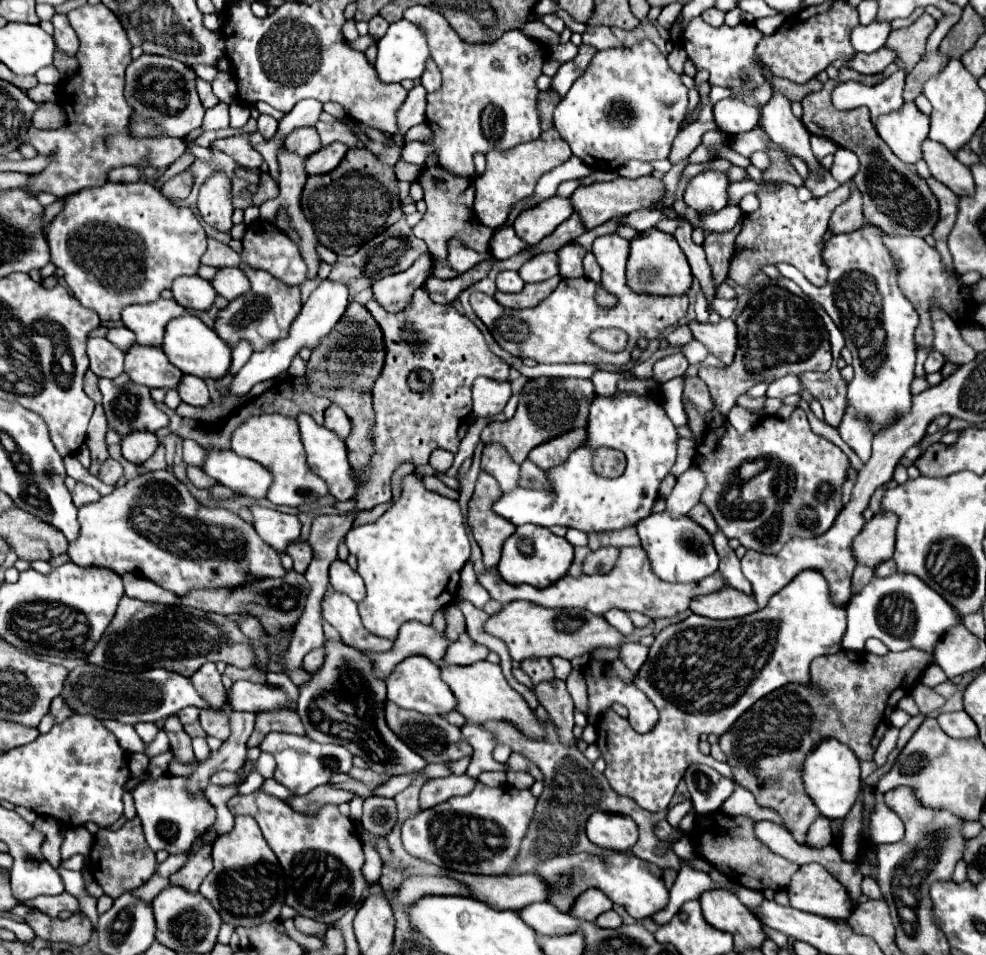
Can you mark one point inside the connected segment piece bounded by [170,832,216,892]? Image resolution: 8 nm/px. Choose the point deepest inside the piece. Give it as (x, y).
(190, 877)

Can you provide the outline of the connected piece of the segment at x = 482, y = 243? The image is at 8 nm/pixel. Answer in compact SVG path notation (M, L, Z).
M438 166L438 168L426 168L418 180L424 186L424 202L428 204L428 210L426 210L424 218L414 226L414 234L428 244L428 252L434 256L432 276L452 278L452 276L456 276L456 272L452 268L448 268L448 264L444 262L446 240L450 236L458 236L464 244L468 244L476 252L484 254L484 252L488 252L492 228L488 228L488 226L472 228L470 226L470 220L474 218L474 208L472 208L472 204L474 204L474 178L454 176L452 172Z

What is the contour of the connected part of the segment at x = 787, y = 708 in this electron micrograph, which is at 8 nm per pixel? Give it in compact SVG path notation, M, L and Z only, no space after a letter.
M840 650L836 654L818 656L810 664L810 682L808 684L788 684L760 698L748 712L744 712L736 724L720 736L720 748L728 756L728 764L734 772L738 784L748 788L758 804L776 804L776 812L784 816L800 816L804 824L812 824L820 818L820 810L812 804L808 792L802 784L802 766L808 752L822 738L836 738L842 744L850 746L860 760L872 760L882 736L890 726L890 712L896 708L898 700L912 692L916 680L922 676L930 664L930 656L922 650L904 650L888 652L884 656L874 656L870 652L848 652Z

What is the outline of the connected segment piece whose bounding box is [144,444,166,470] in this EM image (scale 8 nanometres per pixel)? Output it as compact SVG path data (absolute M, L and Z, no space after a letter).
M160 444L154 452L154 456L144 464L148 470L160 470L160 468L166 468L166 462L164 462L164 446Z

